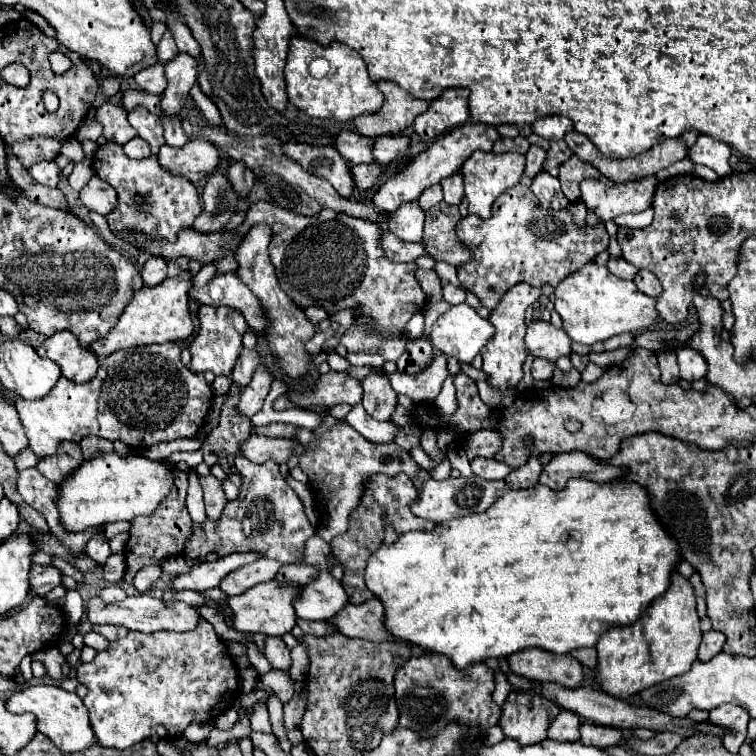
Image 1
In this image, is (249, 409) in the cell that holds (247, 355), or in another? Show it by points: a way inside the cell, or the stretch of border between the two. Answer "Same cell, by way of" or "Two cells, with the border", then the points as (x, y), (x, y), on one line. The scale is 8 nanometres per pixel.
Two cells, with the border (241, 390), (244, 390), (252, 382), (252, 377), (255, 375), (256, 369), (261, 365)

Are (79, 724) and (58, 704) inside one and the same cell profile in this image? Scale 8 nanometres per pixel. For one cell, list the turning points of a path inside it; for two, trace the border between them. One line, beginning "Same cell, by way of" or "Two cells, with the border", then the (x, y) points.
Same cell, by way of (73, 715)

